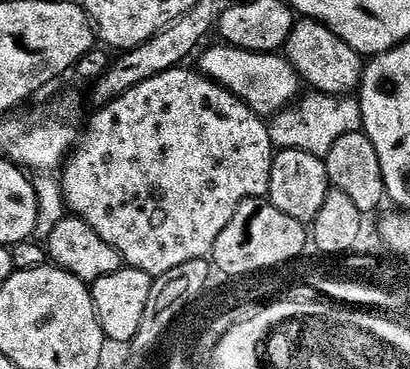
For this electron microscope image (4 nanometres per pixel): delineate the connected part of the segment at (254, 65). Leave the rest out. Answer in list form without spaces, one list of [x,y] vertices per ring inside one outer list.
[[[225,42],[219,45],[219,48],[208,49],[207,47],[201,53],[201,56],[203,55],[202,65],[200,65],[202,75],[207,76],[209,80],[215,80],[221,88],[228,89],[233,96],[246,103],[256,115],[274,118],[289,109],[299,99],[300,77],[285,55],[273,52],[249,52],[231,48]]]

